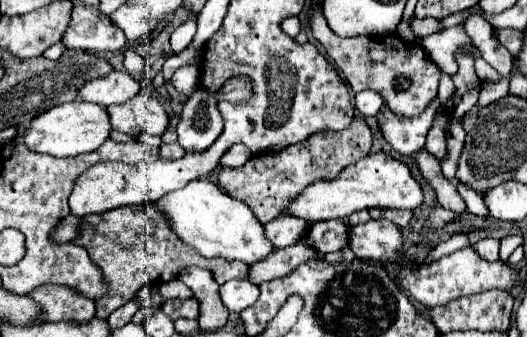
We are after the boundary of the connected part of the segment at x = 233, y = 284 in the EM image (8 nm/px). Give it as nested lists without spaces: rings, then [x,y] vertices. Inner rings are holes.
[[[231,279],[225,285],[221,285],[219,295],[221,295],[223,305],[229,311],[241,313],[243,309],[251,307],[257,301],[259,287],[255,283],[251,283],[251,281],[245,281],[245,279]]]

